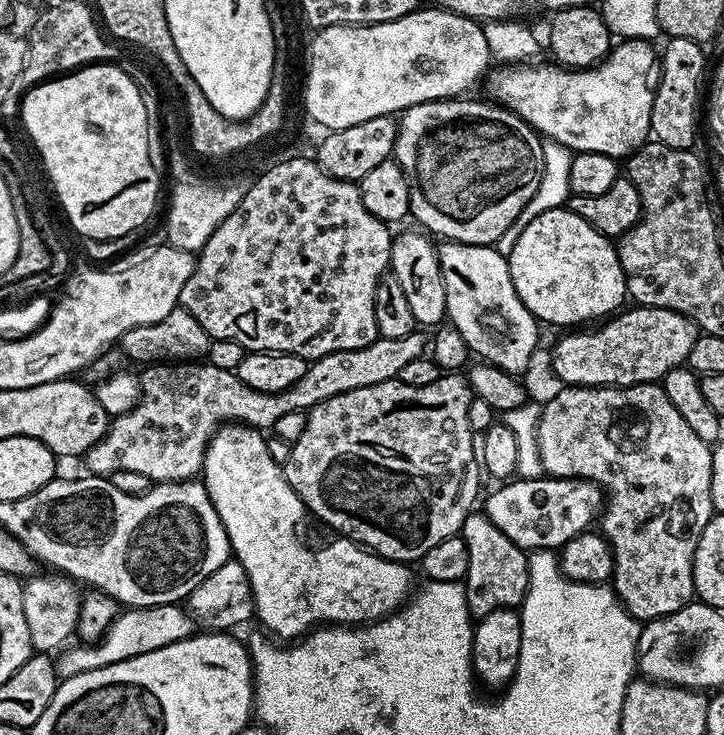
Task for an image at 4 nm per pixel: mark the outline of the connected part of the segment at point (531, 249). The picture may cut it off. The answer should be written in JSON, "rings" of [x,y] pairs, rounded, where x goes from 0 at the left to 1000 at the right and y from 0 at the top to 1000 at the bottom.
{"rings":[[[783,282],[743,291],[715,318],[715,329],[699,352],[710,395],[742,437],[801,444],[805,435],[827,437],[849,426],[865,408],[862,374],[847,328]]]}

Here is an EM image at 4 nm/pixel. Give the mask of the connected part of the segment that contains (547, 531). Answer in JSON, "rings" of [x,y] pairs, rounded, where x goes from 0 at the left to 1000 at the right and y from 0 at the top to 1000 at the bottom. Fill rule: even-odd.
{"rings":[[[707,650],[685,661],[666,687],[670,702],[725,748],[772,748],[800,724],[814,722],[812,713],[830,701],[837,675],[827,659],[818,653],[775,653]]]}

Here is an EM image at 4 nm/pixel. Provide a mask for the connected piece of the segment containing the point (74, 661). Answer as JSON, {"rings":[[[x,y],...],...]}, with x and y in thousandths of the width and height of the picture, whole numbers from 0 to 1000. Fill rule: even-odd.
{"rings":[[[249,822],[177,827],[162,837],[137,871],[122,875],[110,873],[106,875],[106,882],[95,880],[84,886],[75,898],[79,921],[90,925],[102,917],[113,917],[119,912],[135,912],[157,901],[174,901],[174,895],[191,895],[191,890],[207,890],[207,884],[224,884],[224,879],[235,879],[240,873],[260,869],[272,859],[272,854],[273,849],[267,842],[265,834]]]}

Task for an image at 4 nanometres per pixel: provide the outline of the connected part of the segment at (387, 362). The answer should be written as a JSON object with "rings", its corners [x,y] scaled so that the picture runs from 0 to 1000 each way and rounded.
{"rings":[[[576,449],[561,454],[561,460],[533,460],[525,457],[517,465],[511,465],[506,471],[500,471],[494,476],[467,476],[465,479],[457,479],[450,482],[445,487],[430,491],[423,503],[423,509],[417,509],[417,514],[412,514],[412,520],[406,520],[406,525],[401,525],[395,531],[388,533],[358,533],[351,531],[345,525],[340,525],[340,520],[334,520],[327,514],[325,506],[318,503],[301,503],[301,498],[289,495],[286,493],[217,493],[209,498],[200,499],[192,507],[193,513],[193,544],[189,547],[182,556],[174,563],[159,567],[149,578],[149,589],[145,590],[133,603],[124,614],[116,616],[113,622],[113,630],[117,631],[117,638],[126,639],[134,648],[142,648],[145,650],[153,649],[155,644],[166,641],[167,637],[174,639],[185,639],[185,645],[202,645],[206,654],[210,656],[231,656],[235,653],[264,653],[278,646],[282,635],[282,619],[287,611],[287,604],[293,600],[293,593],[298,589],[298,584],[305,581],[311,574],[330,574],[341,577],[345,582],[356,582],[360,585],[374,584],[384,574],[384,569],[390,569],[390,563],[401,563],[402,561],[420,561],[427,555],[432,555],[436,550],[445,548],[450,541],[461,541],[467,536],[478,536],[483,531],[500,531],[500,525],[522,525],[522,520],[533,520],[535,517],[546,517],[551,513],[551,509],[559,498],[566,493],[572,493],[572,487],[587,483],[588,479],[588,463],[586,468],[584,450]]]}

